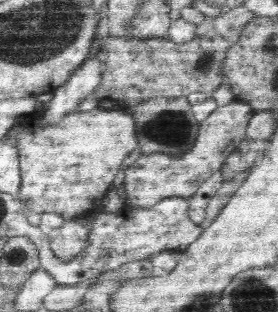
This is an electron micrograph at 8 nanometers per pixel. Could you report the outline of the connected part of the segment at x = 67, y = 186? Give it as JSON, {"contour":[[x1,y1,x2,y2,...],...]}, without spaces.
{"contour":[[95,109,70,112,60,123,42,127,43,113,35,111,18,122,23,128,16,138,22,186,16,196,30,208,28,211,76,218,98,206,112,187,124,158,138,148,136,123,126,109]]}

